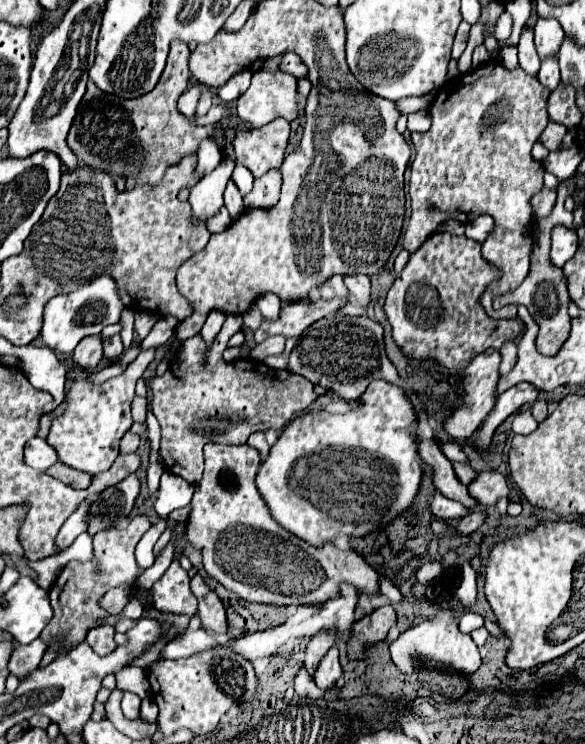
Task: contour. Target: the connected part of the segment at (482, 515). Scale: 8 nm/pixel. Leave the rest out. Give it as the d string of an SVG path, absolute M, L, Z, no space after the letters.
M472 512L472 514L468 514L466 518L462 518L460 520L460 524L456 526L456 530L460 532L460 534L470 534L470 532L474 532L476 528L480 528L484 522L486 522L486 512Z

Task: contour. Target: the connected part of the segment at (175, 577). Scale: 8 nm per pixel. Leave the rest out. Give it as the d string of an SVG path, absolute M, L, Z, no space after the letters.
M172 560L164 576L152 586L152 592L156 610L182 616L196 614L196 598L190 592L190 576L186 570L182 570L178 560Z

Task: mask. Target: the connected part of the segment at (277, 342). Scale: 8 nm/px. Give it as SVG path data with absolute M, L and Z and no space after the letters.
M272 336L272 338L264 340L262 344L258 344L256 348L252 348L250 356L252 358L266 358L266 356L278 355L284 352L285 342L284 336Z

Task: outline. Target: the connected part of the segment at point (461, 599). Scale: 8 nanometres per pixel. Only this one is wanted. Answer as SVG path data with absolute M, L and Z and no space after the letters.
M468 562L462 564L462 582L454 590L454 596L458 598L458 604L464 608L470 608L478 600L478 590L476 590L476 572Z

